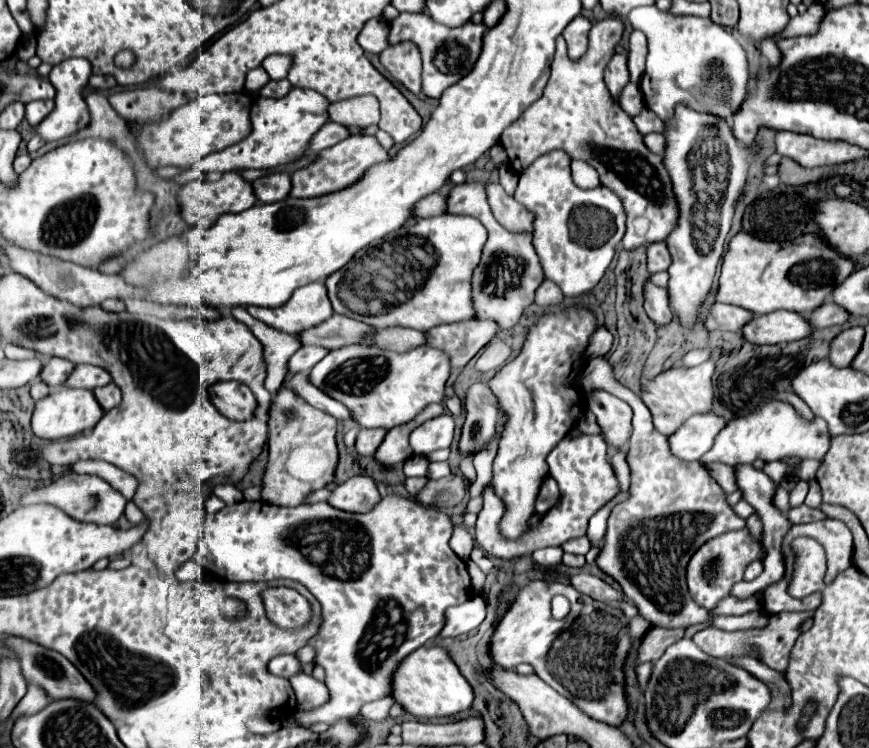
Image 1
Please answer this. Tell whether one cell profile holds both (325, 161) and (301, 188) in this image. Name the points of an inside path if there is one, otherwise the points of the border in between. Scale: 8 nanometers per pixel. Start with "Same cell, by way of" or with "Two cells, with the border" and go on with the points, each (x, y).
Same cell, by way of (306, 193), (299, 191)

